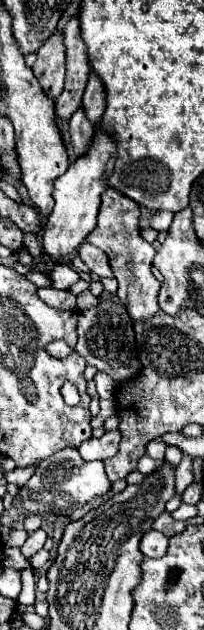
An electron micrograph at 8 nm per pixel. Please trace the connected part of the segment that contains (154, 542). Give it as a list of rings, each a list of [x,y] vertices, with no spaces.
[[[150,529],[148,533],[144,533],[142,541],[140,541],[140,551],[146,557],[162,557],[168,549],[168,537],[162,535],[160,531]]]

